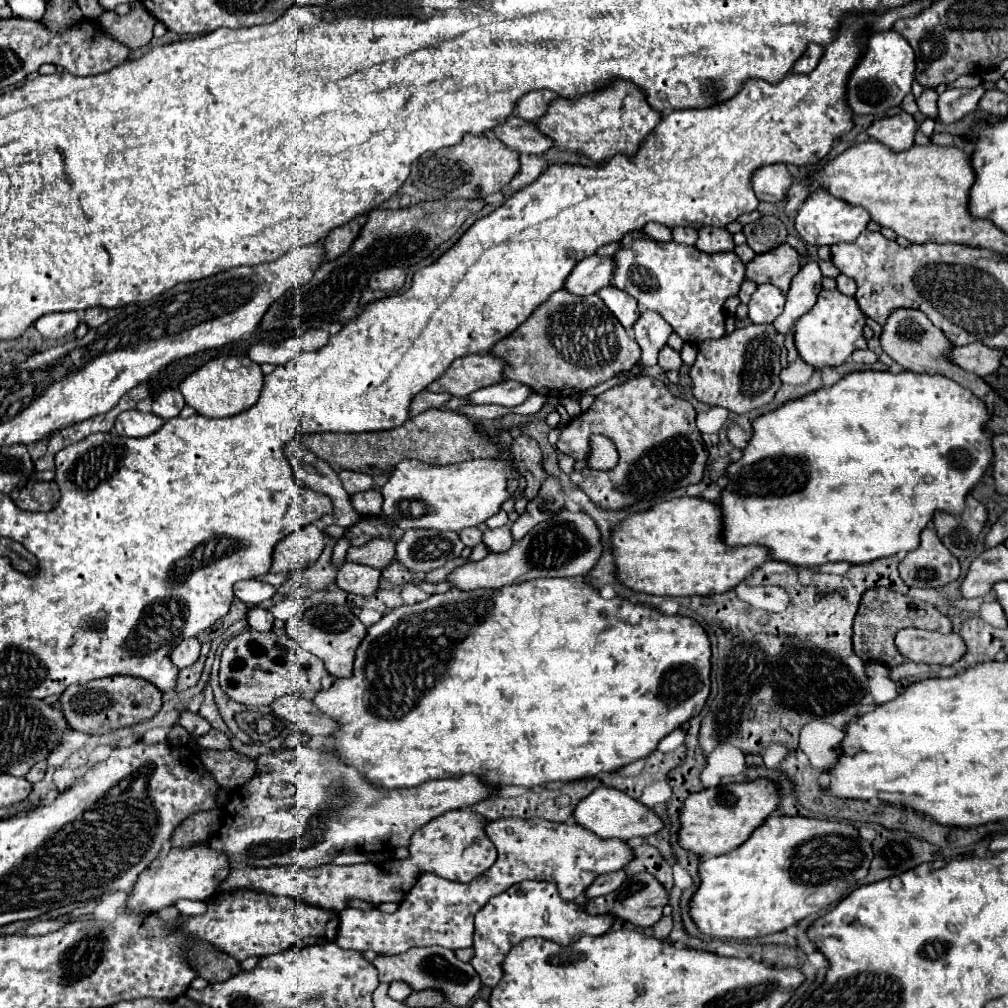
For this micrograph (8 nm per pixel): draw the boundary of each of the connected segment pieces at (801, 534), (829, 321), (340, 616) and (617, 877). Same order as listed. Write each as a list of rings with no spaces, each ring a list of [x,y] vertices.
[[[860,370],[850,372],[840,378],[834,386],[820,388],[808,396],[790,400],[776,410],[770,410],[758,416],[752,422],[752,438],[742,450],[742,458],[730,462],[726,468],[728,484],[720,494],[720,512],[722,512],[722,542],[728,546],[748,546],[758,544],[768,548],[770,558],[788,562],[790,566],[822,566],[826,562],[848,562],[848,564],[868,564],[872,560],[892,556],[898,552],[916,550],[920,544],[920,532],[932,520],[936,510],[958,514],[964,508],[964,498],[972,490],[972,486],[982,480],[986,468],[992,464],[992,434],[984,432],[984,424],[988,422],[988,410],[984,402],[980,402],[972,392],[960,388],[954,380],[946,376],[930,376],[918,372],[876,372],[876,370]]]
[[[822,290],[818,302],[810,308],[808,314],[800,316],[794,326],[794,342],[804,362],[814,368],[836,366],[850,358],[854,350],[866,348],[866,338],[862,328],[866,326],[866,316],[858,308],[856,298],[850,298],[838,290]]]
[[[316,604],[312,608],[302,610],[300,614],[292,616],[286,620],[286,632],[290,638],[294,638],[304,650],[312,652],[318,656],[326,670],[336,676],[344,678],[352,674],[352,662],[354,662],[354,652],[360,646],[360,642],[366,636],[366,626],[358,620],[358,616],[348,608],[348,606],[338,606],[338,604]]]
[[[616,870],[616,872],[608,872],[604,876],[598,876],[584,892],[586,898],[596,898],[596,896],[604,896],[608,892],[614,892],[622,882],[626,880],[624,870]]]

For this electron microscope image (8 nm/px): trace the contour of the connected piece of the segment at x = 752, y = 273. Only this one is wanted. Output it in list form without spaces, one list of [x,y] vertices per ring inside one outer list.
[[[780,244],[772,252],[758,254],[750,262],[746,262],[746,280],[756,284],[774,284],[782,292],[788,292],[792,278],[796,276],[800,266],[800,256],[790,244]]]

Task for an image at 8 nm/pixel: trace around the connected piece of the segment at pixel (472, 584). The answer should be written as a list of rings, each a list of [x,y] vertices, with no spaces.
[[[566,508],[560,510],[552,520],[540,522],[532,528],[522,540],[514,542],[506,552],[490,552],[486,558],[478,562],[466,562],[454,568],[446,582],[458,590],[476,590],[476,588],[494,588],[500,590],[502,586],[528,582],[534,578],[578,578],[586,576],[590,568],[600,558],[602,544],[600,532],[592,518],[584,512],[568,512]]]

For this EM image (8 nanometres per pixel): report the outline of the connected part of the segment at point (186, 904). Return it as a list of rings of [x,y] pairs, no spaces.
[[[180,900],[176,904],[176,908],[184,914],[184,916],[198,916],[206,912],[206,902],[192,902],[192,900]]]

